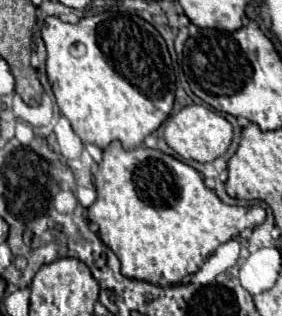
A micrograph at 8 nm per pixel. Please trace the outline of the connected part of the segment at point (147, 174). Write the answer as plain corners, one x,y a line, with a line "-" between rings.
112,142
104,150
104,160
98,164
94,174
94,184
98,198
88,208
88,218
100,226
98,234
102,242
120,258
124,276
156,286
170,286
198,272
220,244
236,238
242,230
260,226
266,220
266,210
262,206
224,204
214,190
204,186
202,176
192,166
146,146
124,150
120,142

